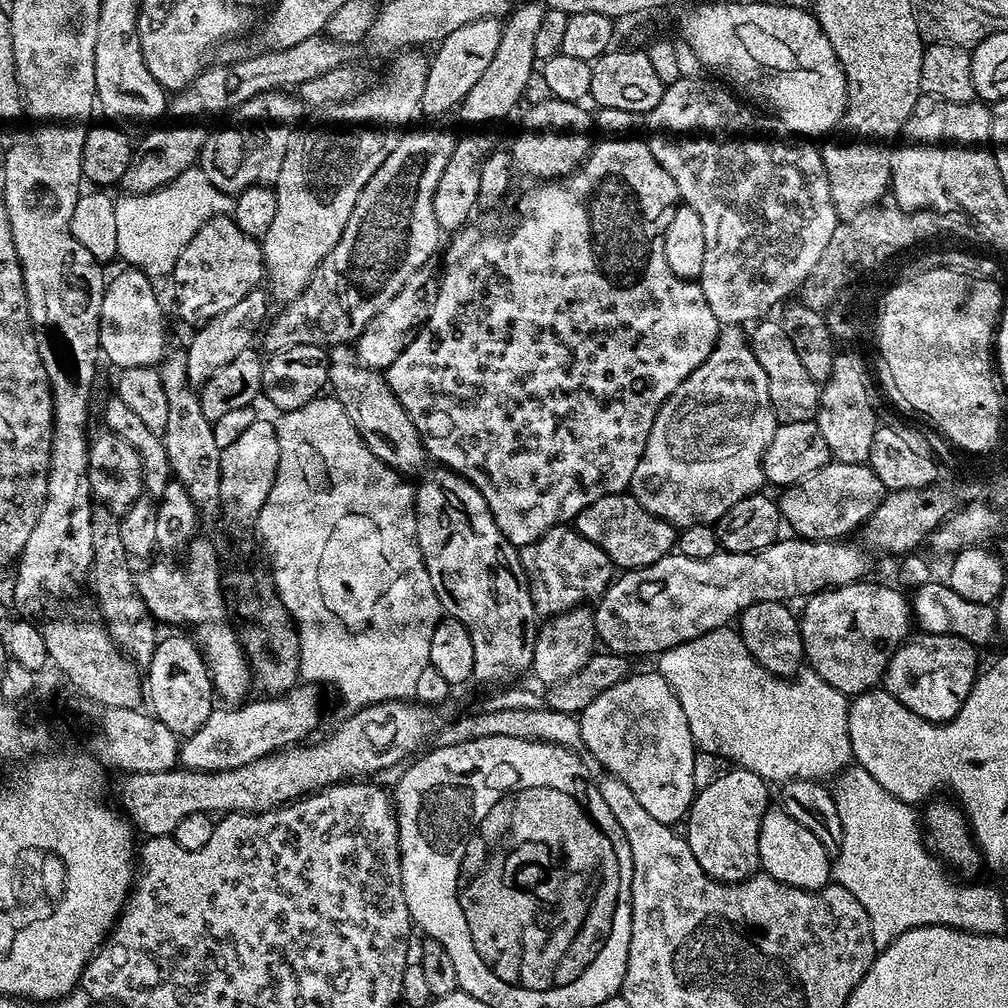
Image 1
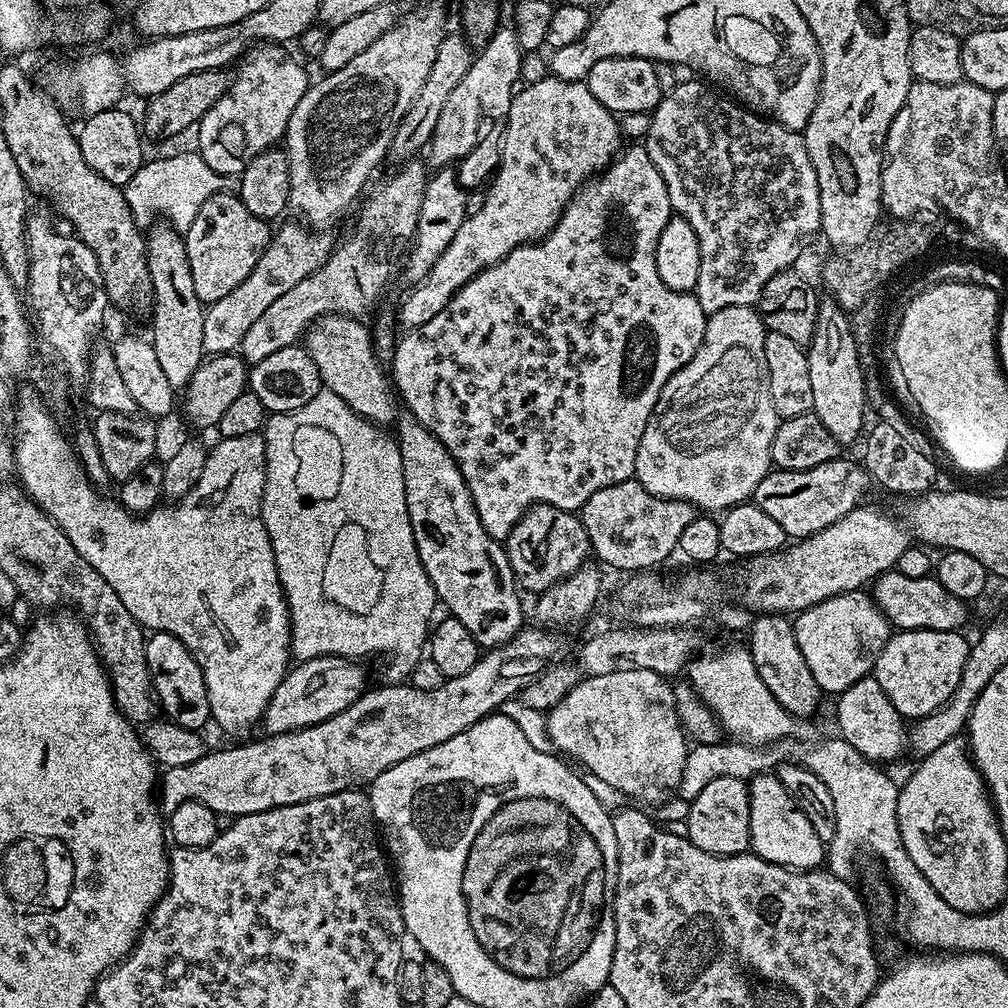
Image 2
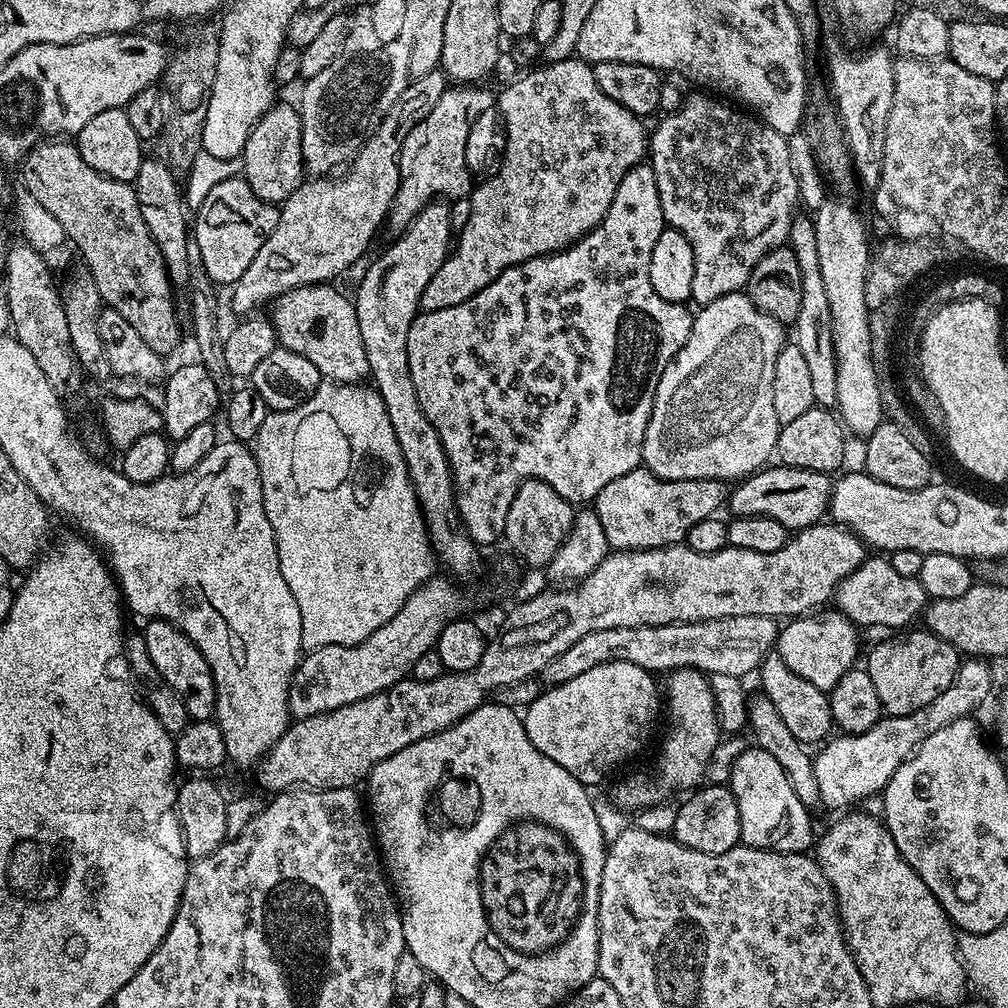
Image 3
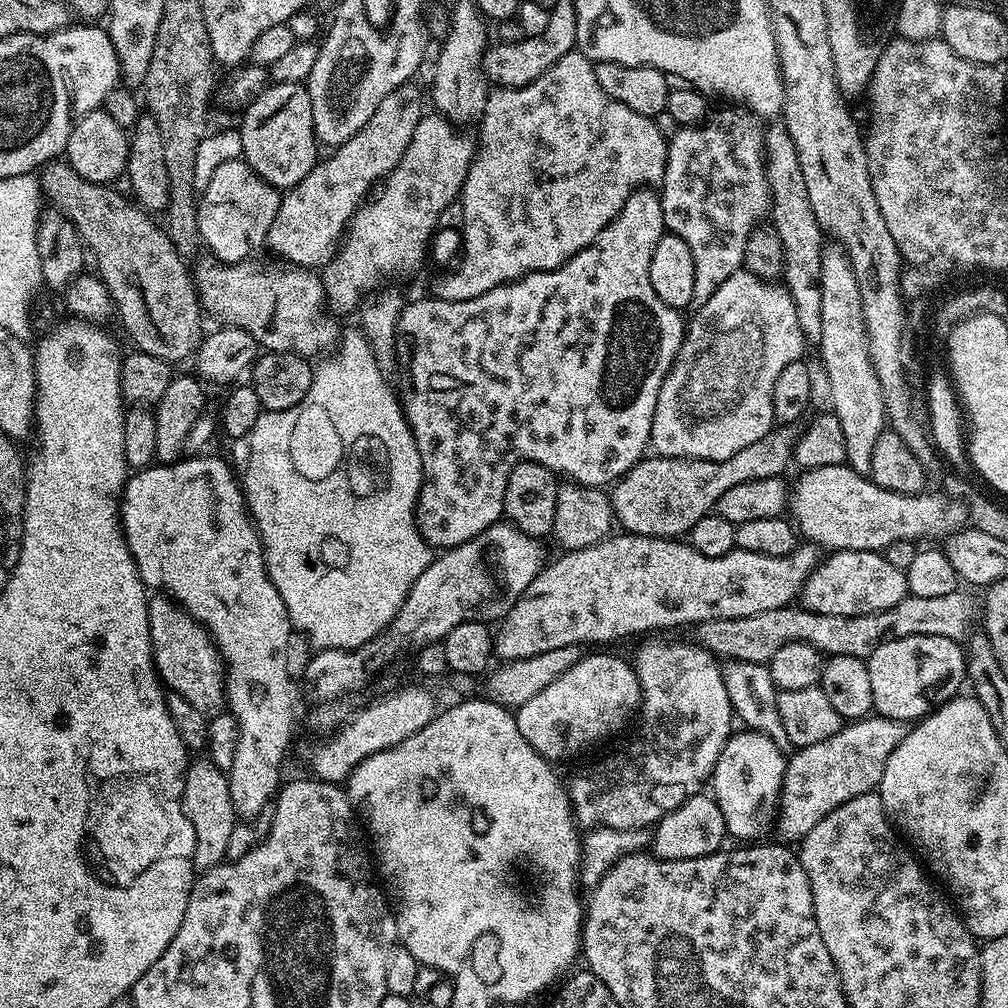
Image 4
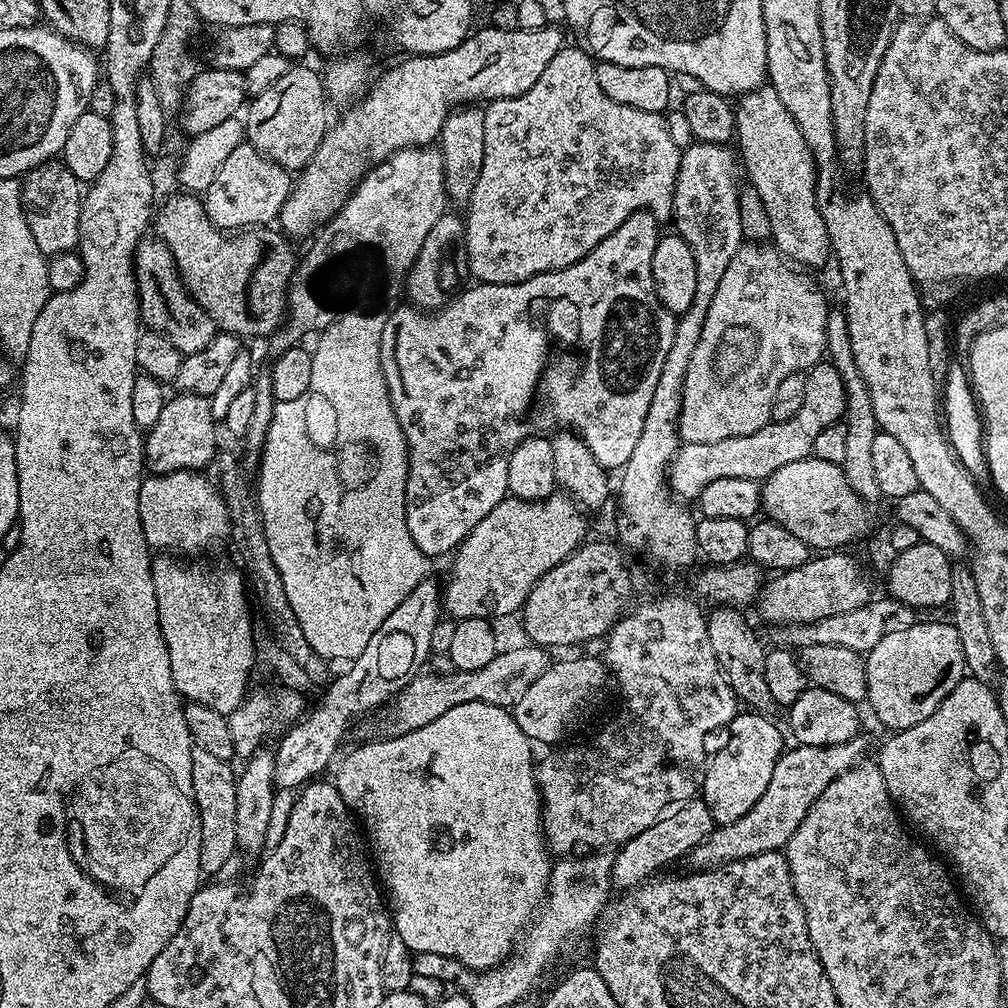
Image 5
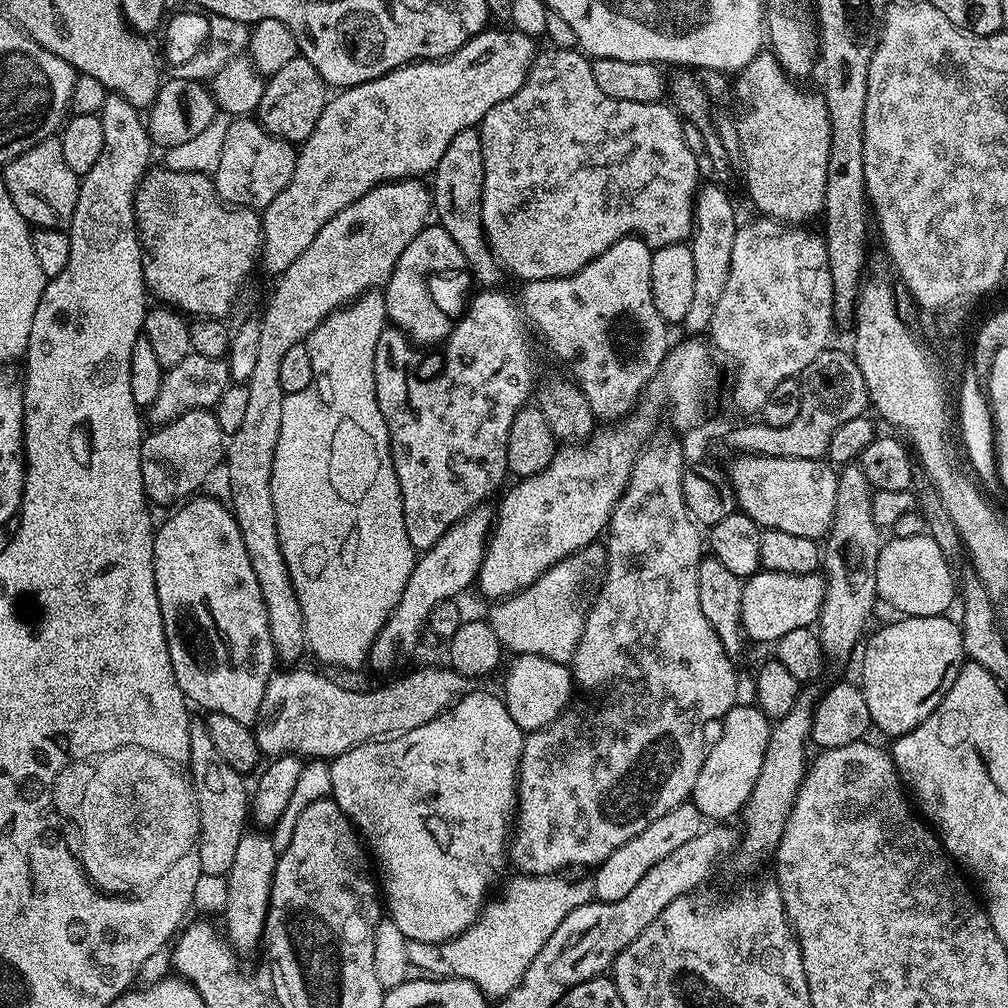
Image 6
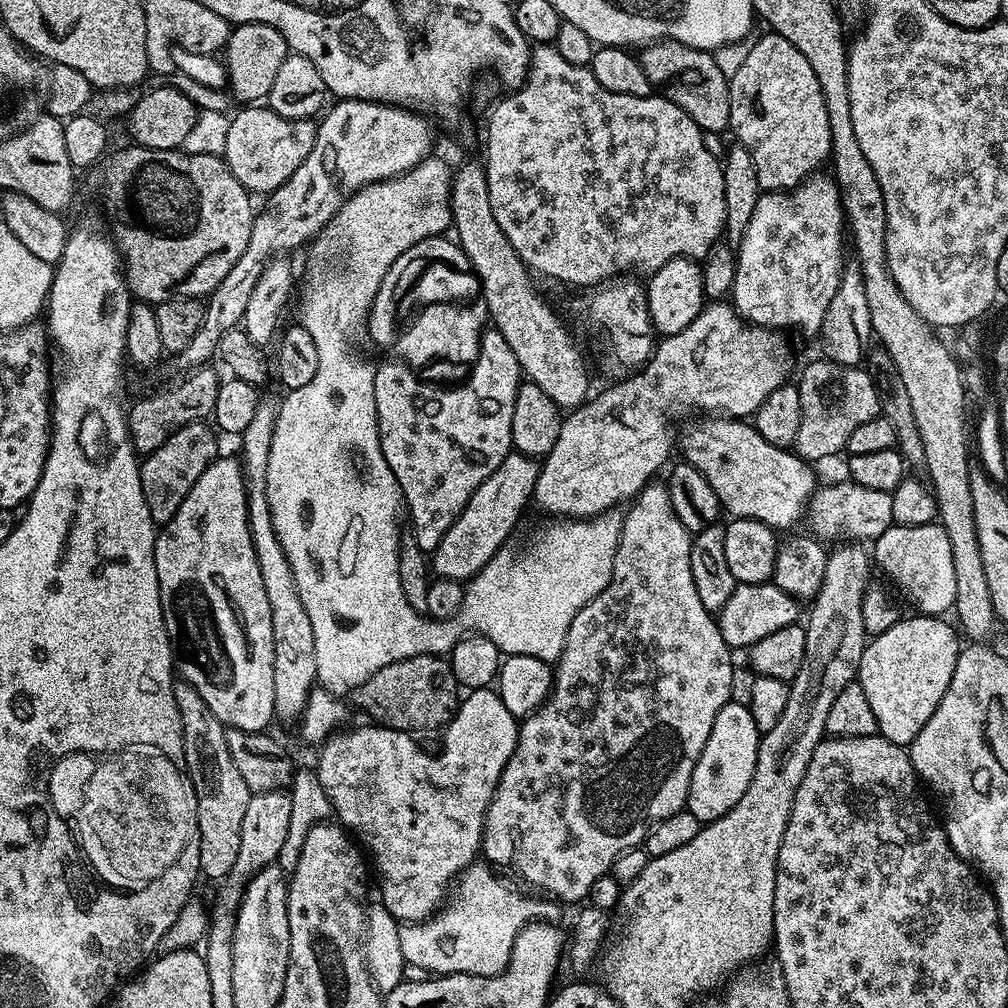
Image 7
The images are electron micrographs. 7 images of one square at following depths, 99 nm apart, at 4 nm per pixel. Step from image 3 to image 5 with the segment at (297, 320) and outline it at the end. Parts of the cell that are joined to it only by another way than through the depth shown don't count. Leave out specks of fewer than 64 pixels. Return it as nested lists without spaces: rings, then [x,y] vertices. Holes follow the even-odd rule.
[[[179,194],[172,196],[164,205],[159,205],[154,216],[154,232],[163,240],[172,252],[172,257],[179,270],[184,285],[191,294],[210,314],[217,329],[222,332],[232,332],[241,338],[247,336],[271,337],[286,319],[286,305],[288,303],[288,286],[292,283],[298,267],[298,256],[292,253],[289,237],[272,226],[261,226],[229,234],[216,227],[206,214],[203,199],[196,194]]]

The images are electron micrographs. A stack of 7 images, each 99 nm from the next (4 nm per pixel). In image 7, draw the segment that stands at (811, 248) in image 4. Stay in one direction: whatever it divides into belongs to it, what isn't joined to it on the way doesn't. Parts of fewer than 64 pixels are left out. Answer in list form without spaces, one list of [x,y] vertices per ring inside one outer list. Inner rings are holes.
[[[769,31],[767,35],[753,43],[750,54],[746,54],[746,62],[742,62],[738,74],[728,81],[730,132],[736,135],[735,139],[743,148],[750,150],[761,189],[764,192],[788,192],[809,176],[819,173],[823,169],[820,167],[823,164],[825,167],[831,157],[830,118],[826,118],[822,86],[818,86],[810,62],[806,62],[801,52],[777,32]]]

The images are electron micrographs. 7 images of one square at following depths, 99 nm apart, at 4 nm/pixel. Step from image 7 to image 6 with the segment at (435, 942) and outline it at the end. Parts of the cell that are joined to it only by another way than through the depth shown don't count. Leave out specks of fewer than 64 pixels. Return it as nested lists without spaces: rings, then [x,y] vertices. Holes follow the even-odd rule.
[[[516,874],[513,877],[513,880],[505,882],[500,896],[494,897],[495,895],[493,895],[480,909],[480,915],[477,916],[476,921],[466,931],[457,934],[454,939],[443,940],[441,944],[409,940],[406,946],[408,962],[423,969],[429,969],[439,978],[474,982],[474,986],[478,986],[489,998],[507,996],[510,990],[514,990],[520,985],[520,980],[526,974],[530,962],[534,962],[538,950],[542,950],[542,946],[546,946],[546,938],[550,938],[550,934],[554,934],[554,930],[558,930],[558,926],[562,926],[562,918],[566,918],[566,914],[570,914],[570,910],[578,910],[578,906],[591,904],[594,899],[592,884],[588,880],[568,881],[569,877],[564,874],[555,876]]]

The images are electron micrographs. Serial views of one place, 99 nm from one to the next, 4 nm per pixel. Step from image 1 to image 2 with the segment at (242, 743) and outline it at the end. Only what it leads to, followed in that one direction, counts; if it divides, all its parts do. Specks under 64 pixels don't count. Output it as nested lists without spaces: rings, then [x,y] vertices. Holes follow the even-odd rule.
[[[319,656],[313,660],[301,660],[289,667],[266,706],[263,731],[267,735],[277,736],[302,730],[306,726],[326,722],[326,718],[346,710],[346,706],[353,704],[370,687],[368,672],[360,664],[363,663],[347,656]]]

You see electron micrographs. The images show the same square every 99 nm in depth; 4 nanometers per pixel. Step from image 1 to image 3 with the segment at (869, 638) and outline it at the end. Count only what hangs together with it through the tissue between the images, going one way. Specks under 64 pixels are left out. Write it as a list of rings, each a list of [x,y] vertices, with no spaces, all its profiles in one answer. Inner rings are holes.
[[[826,610],[789,619],[780,629],[774,650],[780,655],[782,662],[786,662],[786,666],[790,666],[790,670],[798,674],[798,678],[806,678],[806,682],[818,686],[818,690],[831,693],[832,688],[838,686],[838,678],[842,678],[844,671],[857,663],[861,633],[857,625],[846,623],[839,610],[824,611]]]

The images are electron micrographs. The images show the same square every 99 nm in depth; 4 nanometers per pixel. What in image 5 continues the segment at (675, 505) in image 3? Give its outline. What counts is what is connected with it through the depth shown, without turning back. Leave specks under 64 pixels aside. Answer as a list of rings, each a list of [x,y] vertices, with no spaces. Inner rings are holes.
[[[821,362],[806,373],[806,395],[794,418],[786,422],[770,422],[754,434],[742,434],[742,438],[724,438],[722,442],[681,443],[676,457],[668,467],[668,486],[681,501],[699,501],[702,490],[718,478],[750,478],[765,481],[774,470],[790,466],[790,462],[806,460],[812,455],[814,442],[826,426],[843,421],[846,410],[846,388],[842,374],[830,362]]]

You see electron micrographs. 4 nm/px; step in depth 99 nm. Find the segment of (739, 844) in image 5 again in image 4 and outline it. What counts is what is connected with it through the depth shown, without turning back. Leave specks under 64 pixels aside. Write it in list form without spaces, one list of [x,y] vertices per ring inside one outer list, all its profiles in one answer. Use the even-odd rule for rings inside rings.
[[[872,714],[865,719],[845,723],[840,732],[834,734],[834,738],[826,738],[826,742],[796,748],[784,765],[778,805],[779,839],[799,842],[842,802],[848,802],[858,794],[876,792],[882,782],[882,770],[886,770],[886,758],[894,754],[898,742],[902,742],[909,731],[905,721]]]

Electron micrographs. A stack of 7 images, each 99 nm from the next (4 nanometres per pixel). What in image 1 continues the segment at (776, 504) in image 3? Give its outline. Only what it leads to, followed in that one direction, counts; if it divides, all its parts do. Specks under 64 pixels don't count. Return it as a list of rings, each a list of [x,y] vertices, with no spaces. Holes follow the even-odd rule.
[[[833,460],[814,474],[790,484],[779,493],[780,514],[785,525],[793,528],[797,537],[806,540],[848,538],[863,526],[883,502],[886,489],[878,482],[878,474],[867,464],[851,464]]]

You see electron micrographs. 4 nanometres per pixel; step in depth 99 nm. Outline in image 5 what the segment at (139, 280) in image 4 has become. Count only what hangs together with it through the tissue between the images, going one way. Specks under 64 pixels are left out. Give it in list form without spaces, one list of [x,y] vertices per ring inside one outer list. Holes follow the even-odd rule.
[[[145,238],[136,247],[136,300],[140,304],[140,318],[143,327],[167,338],[175,348],[189,356],[198,350],[206,350],[216,337],[217,326],[198,306],[198,302],[188,293],[188,287],[176,269],[172,252],[159,238]]]

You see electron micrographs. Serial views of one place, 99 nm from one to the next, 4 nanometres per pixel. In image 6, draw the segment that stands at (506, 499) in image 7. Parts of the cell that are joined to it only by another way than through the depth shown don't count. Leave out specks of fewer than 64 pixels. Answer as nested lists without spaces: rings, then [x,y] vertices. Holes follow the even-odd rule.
[[[488,506],[471,508],[462,519],[454,522],[454,526],[450,526],[450,530],[446,530],[446,534],[442,534],[442,538],[438,538],[438,542],[434,542],[434,546],[423,549],[419,553],[416,563],[412,566],[410,578],[402,590],[402,598],[398,602],[398,606],[390,614],[390,618],[374,638],[372,649],[368,651],[367,663],[372,664],[374,671],[388,672],[399,660],[406,659],[415,650],[420,635],[425,635],[430,610],[434,610],[434,606],[438,606],[438,602],[459,597],[459,592],[464,592],[471,584],[473,587],[477,583],[484,551],[488,549],[488,538],[492,535],[493,523],[494,512],[491,507],[489,509]]]

